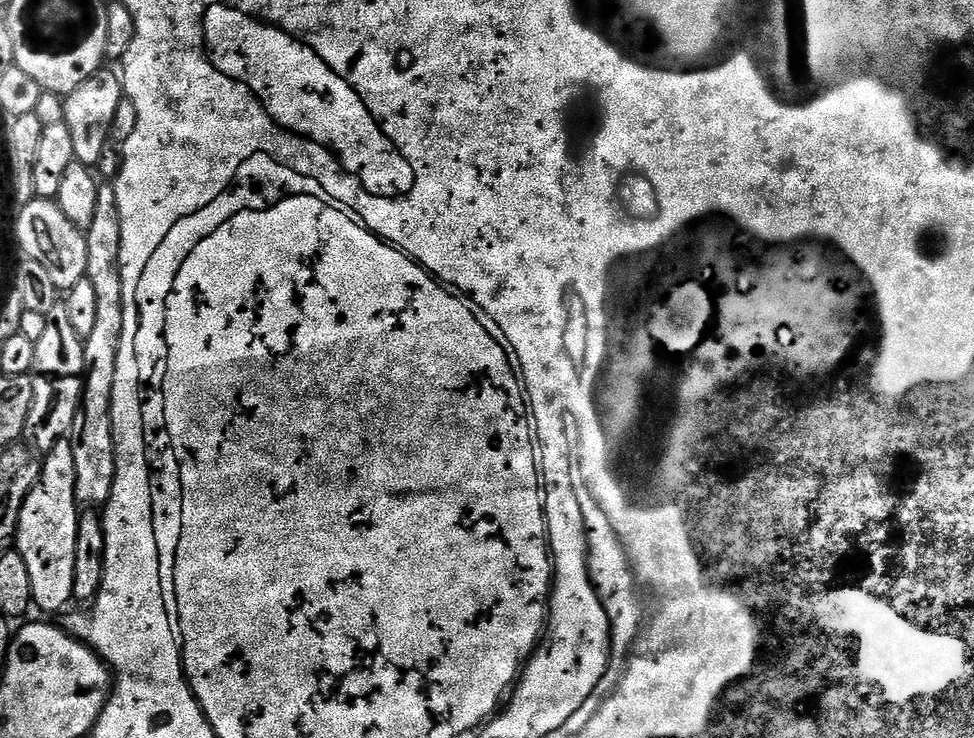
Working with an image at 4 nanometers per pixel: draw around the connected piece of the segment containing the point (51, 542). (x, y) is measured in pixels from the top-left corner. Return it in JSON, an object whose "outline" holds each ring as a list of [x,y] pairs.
{"outline":[[[71,439],[57,442],[40,465],[40,478],[22,502],[16,527],[15,551],[22,554],[30,574],[33,605],[44,612],[60,612],[73,603],[74,542],[78,538],[80,512],[76,503],[76,475]]]}

